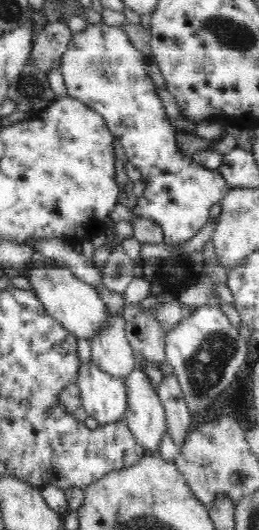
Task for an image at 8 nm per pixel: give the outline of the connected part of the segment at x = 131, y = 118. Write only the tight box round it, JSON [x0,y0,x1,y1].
[58,24,231,245]

